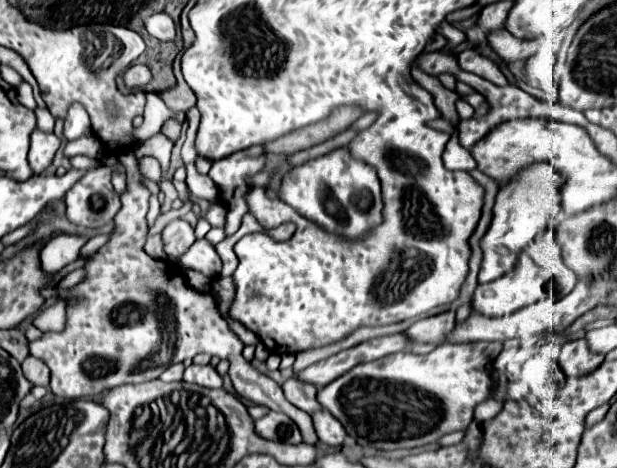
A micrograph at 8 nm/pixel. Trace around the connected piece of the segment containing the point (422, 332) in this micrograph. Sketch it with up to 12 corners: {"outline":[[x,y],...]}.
{"outline":[[454,311],[416,321],[406,335],[416,343],[444,343]]}

